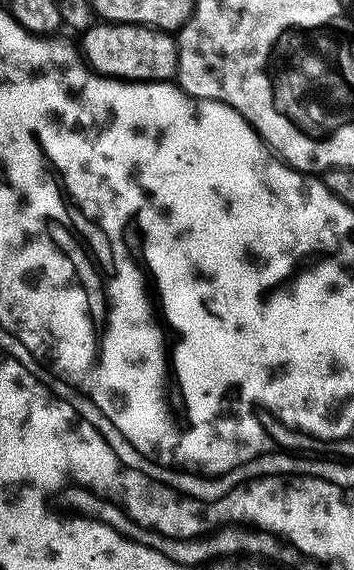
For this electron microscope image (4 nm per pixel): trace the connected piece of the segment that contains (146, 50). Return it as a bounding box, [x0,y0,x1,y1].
[82,22,180,82]

